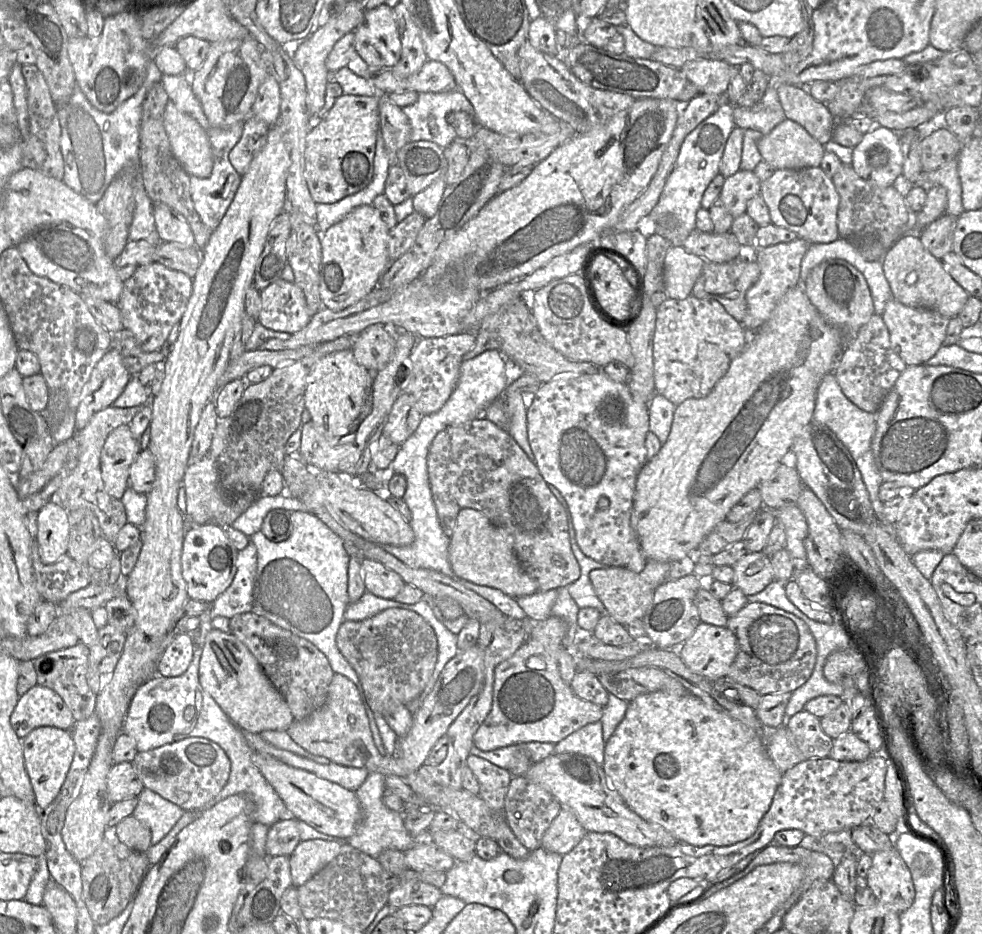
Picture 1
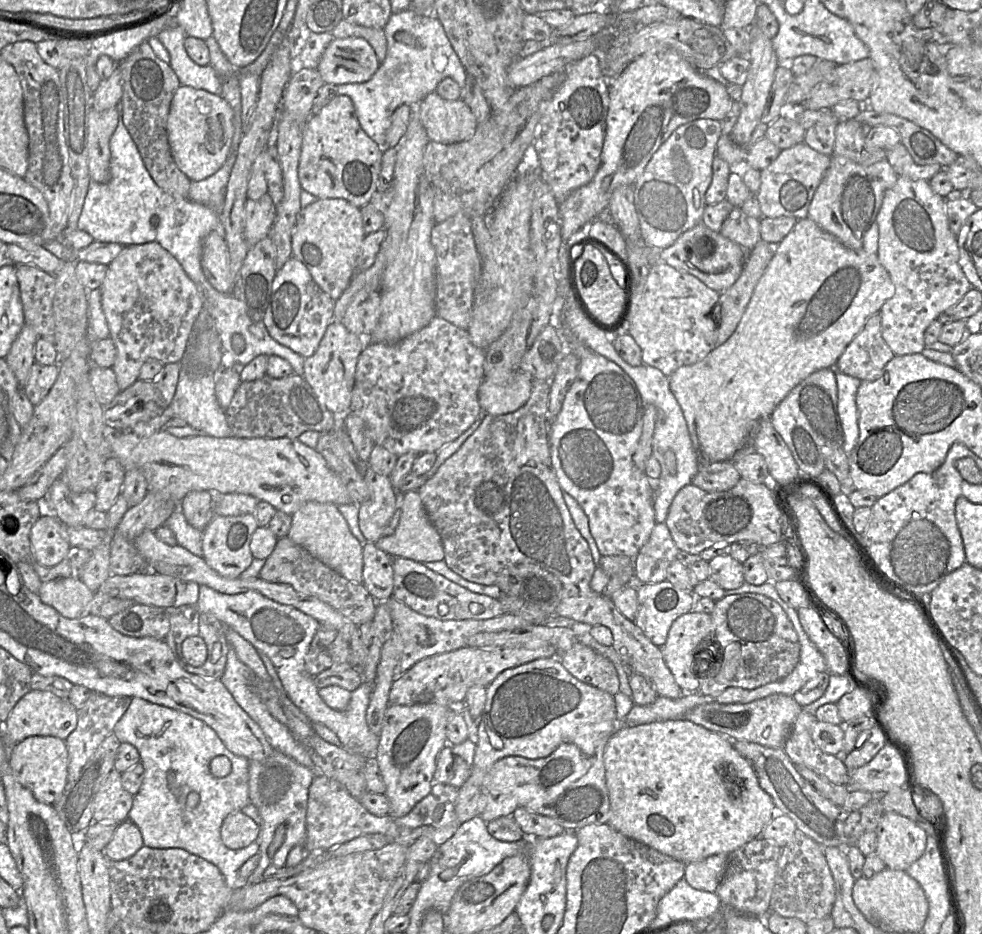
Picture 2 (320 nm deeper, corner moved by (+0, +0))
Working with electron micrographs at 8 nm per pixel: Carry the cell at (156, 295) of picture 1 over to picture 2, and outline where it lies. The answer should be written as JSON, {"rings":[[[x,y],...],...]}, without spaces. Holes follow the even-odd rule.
{"rings":[[[157,242],[124,246],[108,265],[100,290],[109,335],[116,347],[111,369],[120,391],[138,379],[142,364],[149,359],[162,364],[180,362],[203,301],[175,257]]]}

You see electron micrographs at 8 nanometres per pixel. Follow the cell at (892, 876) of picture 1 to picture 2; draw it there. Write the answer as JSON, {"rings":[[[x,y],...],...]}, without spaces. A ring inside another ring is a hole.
{"rings":[[[884,812],[876,834],[875,853],[892,870],[906,871],[926,849],[926,832],[912,820],[894,812]]]}

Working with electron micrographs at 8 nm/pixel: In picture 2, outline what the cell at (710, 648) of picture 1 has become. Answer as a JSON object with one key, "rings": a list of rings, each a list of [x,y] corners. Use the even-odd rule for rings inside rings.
{"rings":[[[688,612],[677,618],[670,627],[665,644],[661,647],[664,661],[672,673],[675,682],[686,693],[699,693],[700,680],[696,678],[694,665],[700,658],[700,650],[714,635],[711,614]]]}

